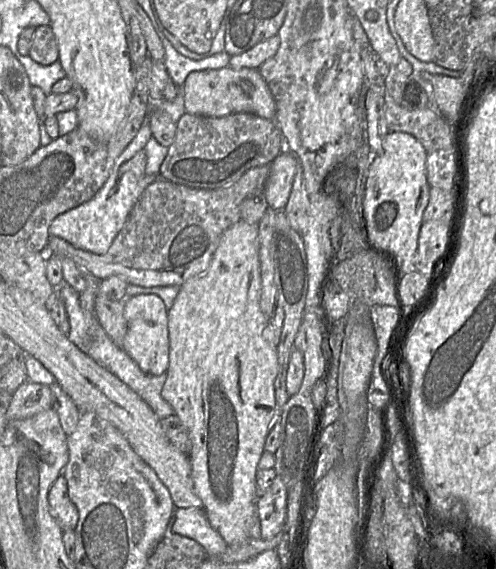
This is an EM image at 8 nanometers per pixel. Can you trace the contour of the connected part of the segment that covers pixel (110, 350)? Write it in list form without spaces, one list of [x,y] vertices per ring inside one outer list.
[[[64,279],[61,283],[59,295],[65,305],[69,319],[70,329],[67,336],[71,342],[99,365],[127,384],[151,407],[159,419],[175,414],[171,405],[165,401],[161,395],[164,383],[167,379],[167,372],[160,375],[144,373],[129,355],[110,339],[104,328],[99,324],[95,313],[83,313],[79,303],[79,292],[65,282]]]

